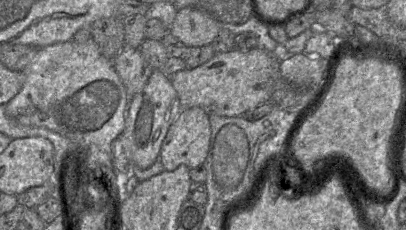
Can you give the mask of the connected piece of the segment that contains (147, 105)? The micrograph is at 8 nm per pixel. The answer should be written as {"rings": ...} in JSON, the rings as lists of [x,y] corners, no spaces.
{"rings":[[[159,69],[153,70],[143,90],[130,98],[125,127],[120,135],[125,153],[133,165],[147,169],[158,159],[167,131],[181,110],[179,97],[170,77]]]}

